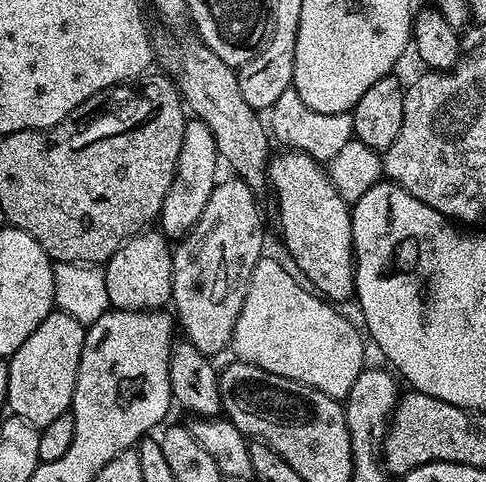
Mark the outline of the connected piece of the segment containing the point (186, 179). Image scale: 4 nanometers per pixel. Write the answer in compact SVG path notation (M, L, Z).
M189 120L184 126L182 151L178 155L176 178L174 183L170 183L170 191L166 191L166 199L158 218L159 232L163 233L169 242L183 241L202 219L202 211L206 211L206 203L210 203L210 195L218 184L216 168L221 168L221 165L222 158L220 152L216 150L216 140L210 127L202 120Z

